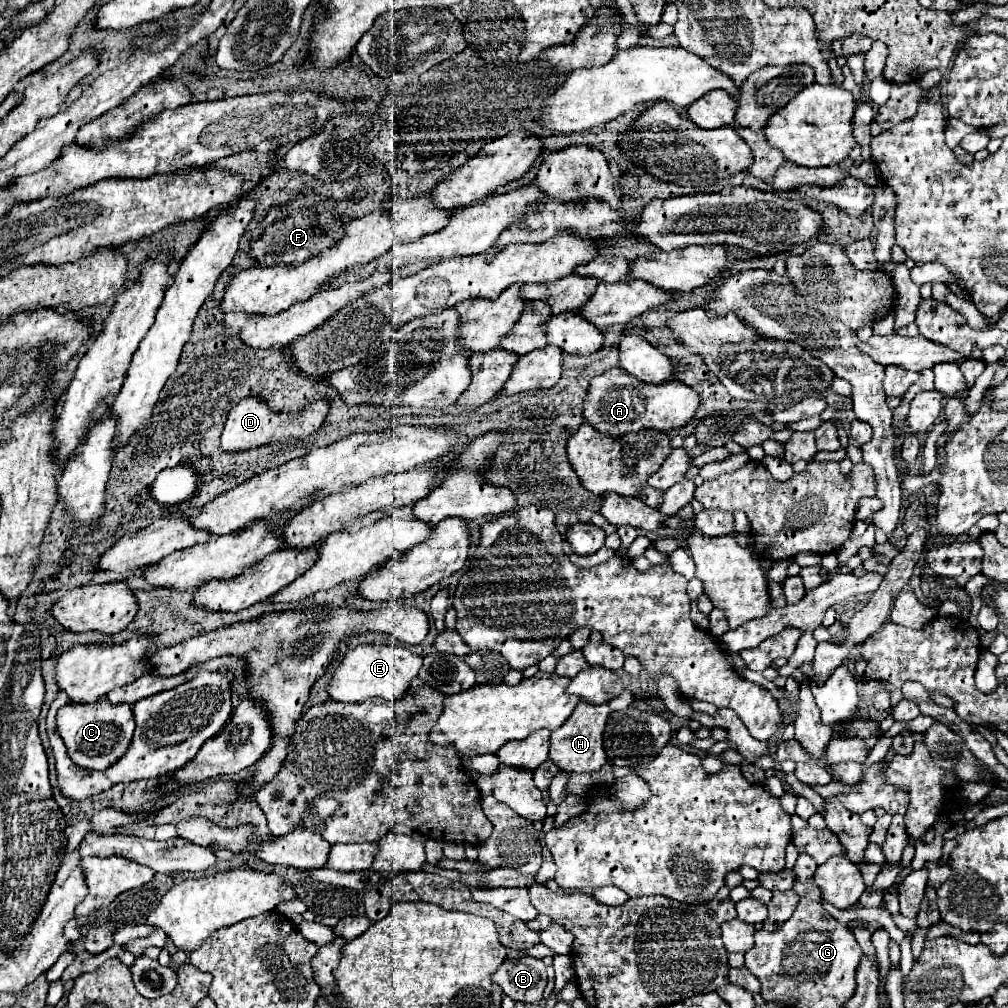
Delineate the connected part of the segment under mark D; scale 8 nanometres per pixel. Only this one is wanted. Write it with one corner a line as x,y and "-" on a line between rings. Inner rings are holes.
248,396
246,400
240,400
228,412
228,420
226,420
226,426
222,432
222,450
232,452
232,450
254,448
254,446
260,446
266,442
284,442
288,438
306,438
320,428
328,410
330,410
328,396
308,402
298,412
270,412
270,406
266,400
262,400
262,396

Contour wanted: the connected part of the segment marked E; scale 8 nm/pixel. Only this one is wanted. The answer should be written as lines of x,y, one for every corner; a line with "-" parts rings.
386,644
356,646
344,656
342,664
332,676
328,694
332,700
338,702
362,702
368,698
384,698
386,702
394,702
408,694
410,682
418,676
420,668
422,668
422,656
412,654
408,648
386,646

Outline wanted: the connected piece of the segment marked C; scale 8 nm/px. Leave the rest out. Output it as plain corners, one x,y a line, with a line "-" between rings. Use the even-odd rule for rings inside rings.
102,696
92,704
68,704
60,708
56,714
56,726
66,744
68,756
78,766
88,770
106,770
128,750
136,722
130,704
110,704
110,700

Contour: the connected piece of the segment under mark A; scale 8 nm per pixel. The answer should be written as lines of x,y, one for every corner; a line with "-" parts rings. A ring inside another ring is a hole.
610,368
604,374
592,378
588,396
584,402
584,418
596,430
610,436
622,436
626,432
638,432
642,428
670,430
686,426
702,404
700,394
680,380
666,380
658,386
642,384
638,378
622,372
622,368

